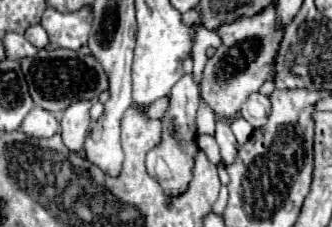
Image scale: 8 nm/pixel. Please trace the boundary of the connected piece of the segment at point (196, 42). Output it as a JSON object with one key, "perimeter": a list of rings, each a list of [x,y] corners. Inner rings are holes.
{"perimeter":[[[203,25],[193,31],[193,63],[195,63],[193,73],[195,73],[195,81],[199,81],[203,75],[203,67],[207,63],[207,55],[205,55],[207,47],[218,48],[220,45],[221,37],[217,37],[217,33],[213,33],[213,31],[207,31]]]}

